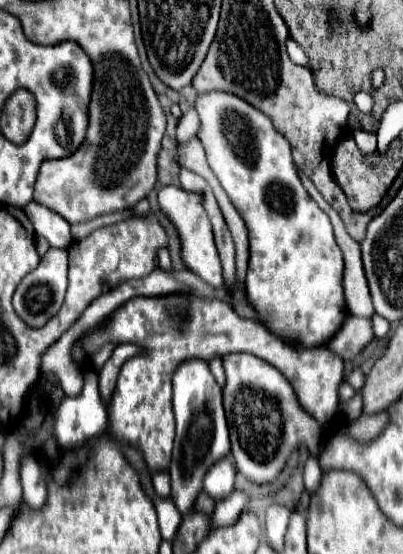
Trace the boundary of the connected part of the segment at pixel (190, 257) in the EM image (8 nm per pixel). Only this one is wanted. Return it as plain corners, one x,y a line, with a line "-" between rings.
165,185
159,189
159,207
161,211
167,215
167,219
175,225
179,241
181,241
181,259
185,263
185,267
189,271
193,271
195,275
199,275
205,283
213,285
215,289
219,289
223,285
223,277
221,277
221,263
217,257
217,249
213,243
213,233
211,233
211,223
209,217
201,205
201,197
195,193
187,193
181,187
173,187
173,185

